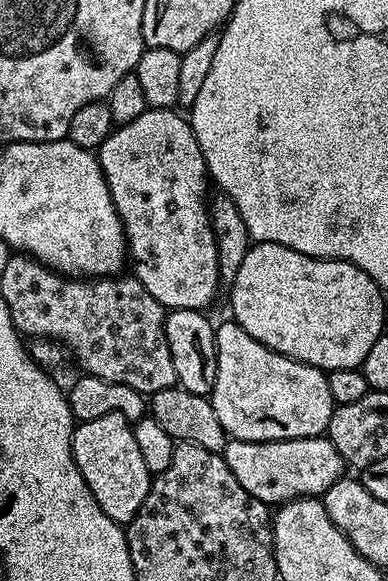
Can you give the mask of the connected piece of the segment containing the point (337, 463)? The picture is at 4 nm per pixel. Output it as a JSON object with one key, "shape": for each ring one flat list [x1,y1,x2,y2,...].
{"shape":[[319,435,265,443,229,438,222,454,226,465,230,465,230,473,238,477,238,485,242,485,250,497,258,497,258,501,269,505,288,503,291,499,323,497,334,481,346,475,346,464,338,449,334,449,327,437]]}

